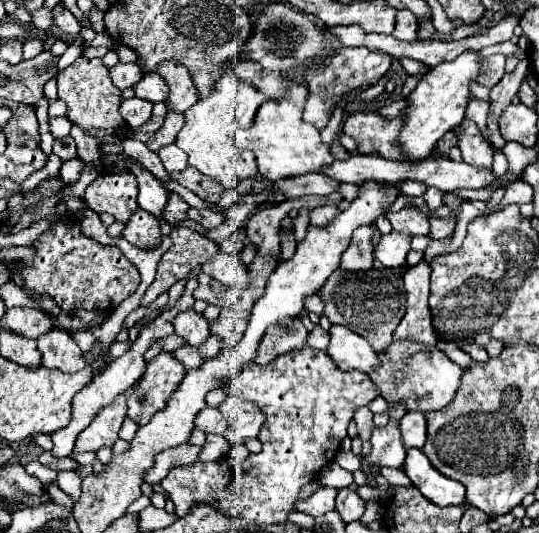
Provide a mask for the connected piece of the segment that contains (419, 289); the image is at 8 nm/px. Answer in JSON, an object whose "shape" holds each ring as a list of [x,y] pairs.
{"shape":[[[418,262],[404,276],[406,288],[406,314],[394,332],[394,342],[414,340],[424,346],[436,346],[438,338],[432,330],[428,294],[430,294],[430,266],[428,262]]]}

